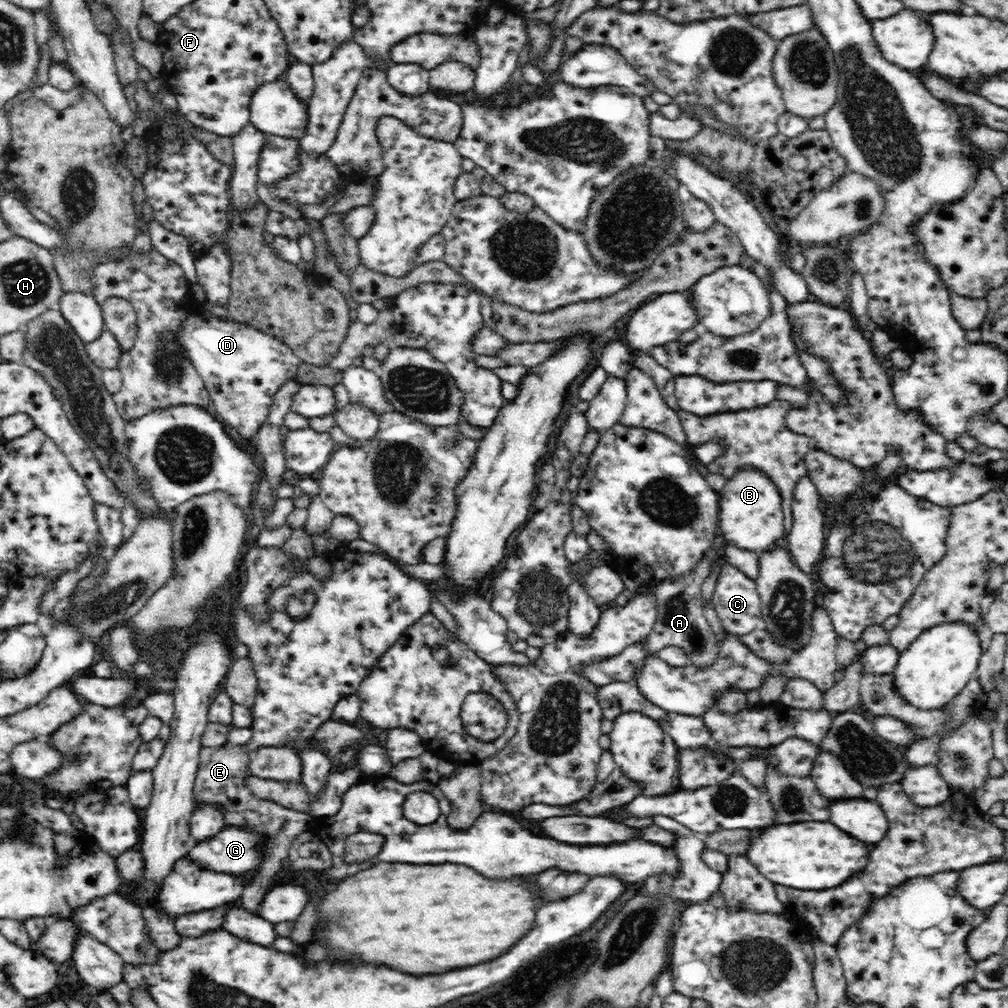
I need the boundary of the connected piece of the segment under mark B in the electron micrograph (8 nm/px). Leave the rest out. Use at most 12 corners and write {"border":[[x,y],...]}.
{"border":[[740,469],[721,497],[728,545],[759,554],[784,542],[781,497]]}

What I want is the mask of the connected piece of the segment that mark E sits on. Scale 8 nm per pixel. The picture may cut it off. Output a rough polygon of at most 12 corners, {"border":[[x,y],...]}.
{"border":[[202,747],[195,809],[258,838],[242,907],[264,895],[311,815],[253,795],[247,747]]}

